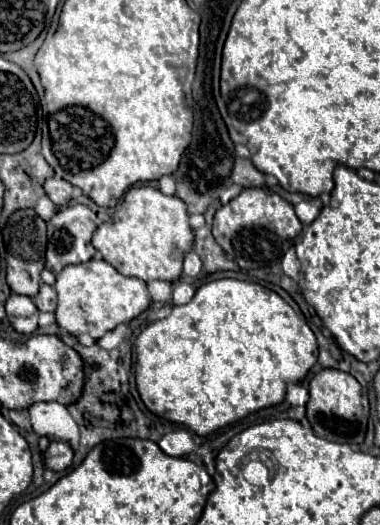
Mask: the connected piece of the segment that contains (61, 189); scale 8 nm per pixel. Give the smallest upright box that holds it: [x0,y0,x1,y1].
[44,177,74,207]

